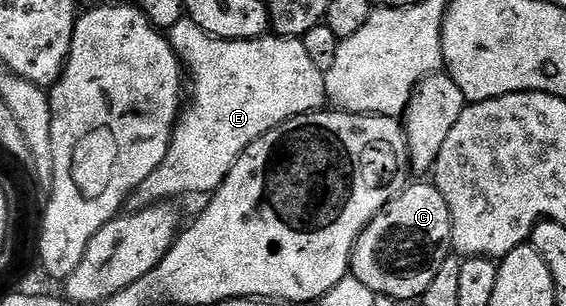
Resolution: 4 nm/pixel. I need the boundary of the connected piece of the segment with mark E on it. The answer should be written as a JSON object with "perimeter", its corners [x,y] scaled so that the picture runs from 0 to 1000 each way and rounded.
{"perimeter":[[[323,56],[293,111],[297,141],[322,193],[323,212],[339,239],[339,337],[330,337],[311,412],[304,425],[300,484],[279,549],[251,588],[242,621],[235,621],[224,683],[239,693],[288,663],[288,647],[311,647],[316,634],[360,634],[373,641],[399,588],[413,536],[470,431],[491,418],[505,392],[535,373],[565,366],[574,356],[580,304],[572,271],[574,232],[548,196],[535,134],[527,124],[468,118],[442,124],[436,137],[410,137],[405,124],[378,124],[366,111],[336,56]]]}

